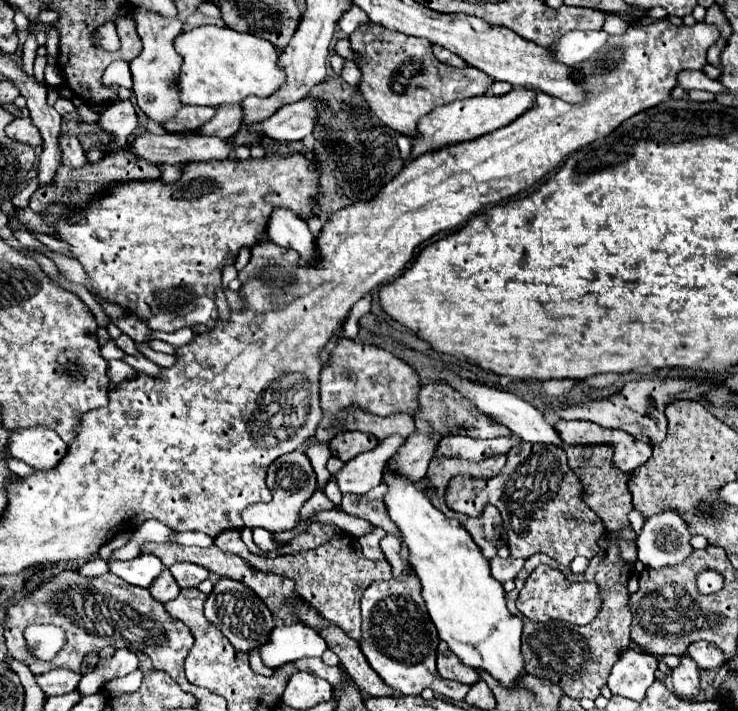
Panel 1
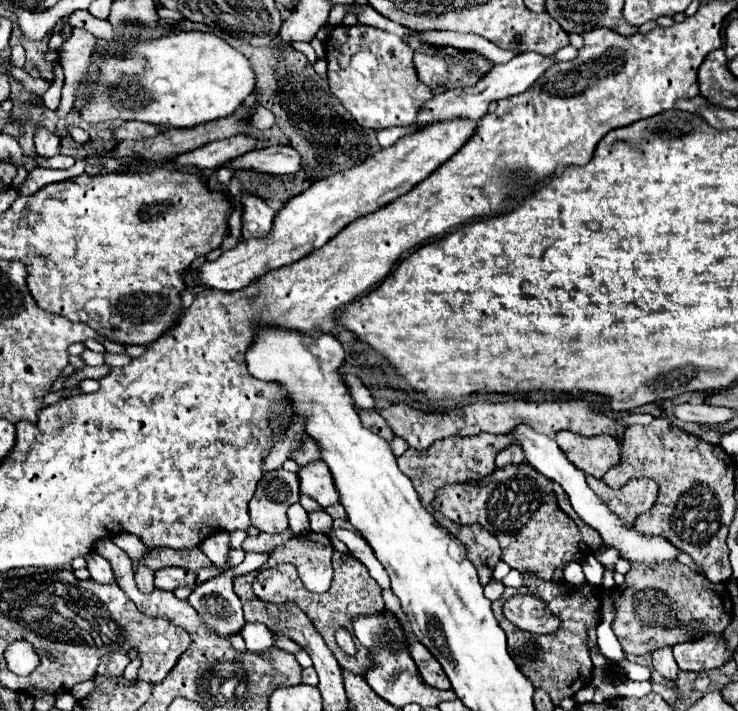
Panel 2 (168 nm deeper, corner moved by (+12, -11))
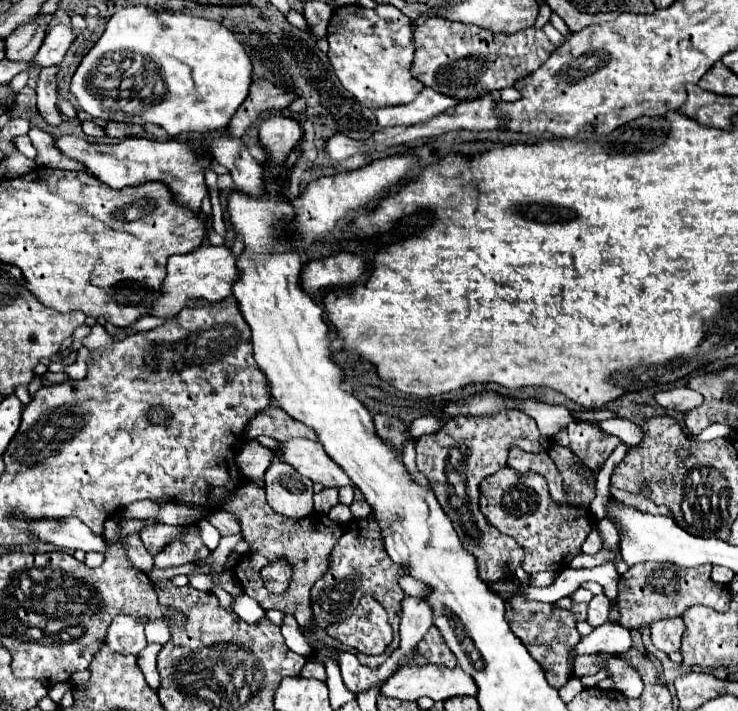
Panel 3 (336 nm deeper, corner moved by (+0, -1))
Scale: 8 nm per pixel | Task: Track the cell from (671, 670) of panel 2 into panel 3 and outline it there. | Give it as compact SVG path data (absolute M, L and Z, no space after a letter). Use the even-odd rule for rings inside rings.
M664 618L656 620L650 626L652 632L652 644L662 650L664 654L672 654L680 650L680 640L684 634L684 622L682 618Z

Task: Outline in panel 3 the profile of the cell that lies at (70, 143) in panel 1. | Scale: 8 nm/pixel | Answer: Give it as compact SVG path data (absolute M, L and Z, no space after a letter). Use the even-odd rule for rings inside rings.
M58 66L42 68L40 80L36 84L36 108L50 126L58 126L62 122L62 116L58 112L58 88L56 88L58 70L60 70Z

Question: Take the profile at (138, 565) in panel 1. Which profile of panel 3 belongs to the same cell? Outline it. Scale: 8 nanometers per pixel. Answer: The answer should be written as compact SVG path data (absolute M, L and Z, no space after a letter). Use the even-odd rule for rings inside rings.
M40 518L40 522L28 522L28 530L36 534L42 542L54 544L62 550L98 550L104 552L106 544L98 534L92 534L92 530L80 522L78 518Z

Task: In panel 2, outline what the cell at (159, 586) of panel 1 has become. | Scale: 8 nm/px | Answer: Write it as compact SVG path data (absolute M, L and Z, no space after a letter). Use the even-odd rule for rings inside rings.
M140 564L134 572L134 578L136 578L136 584L140 588L140 592L148 594L148 592L154 592L156 586L154 586L154 570L146 568L144 564Z

